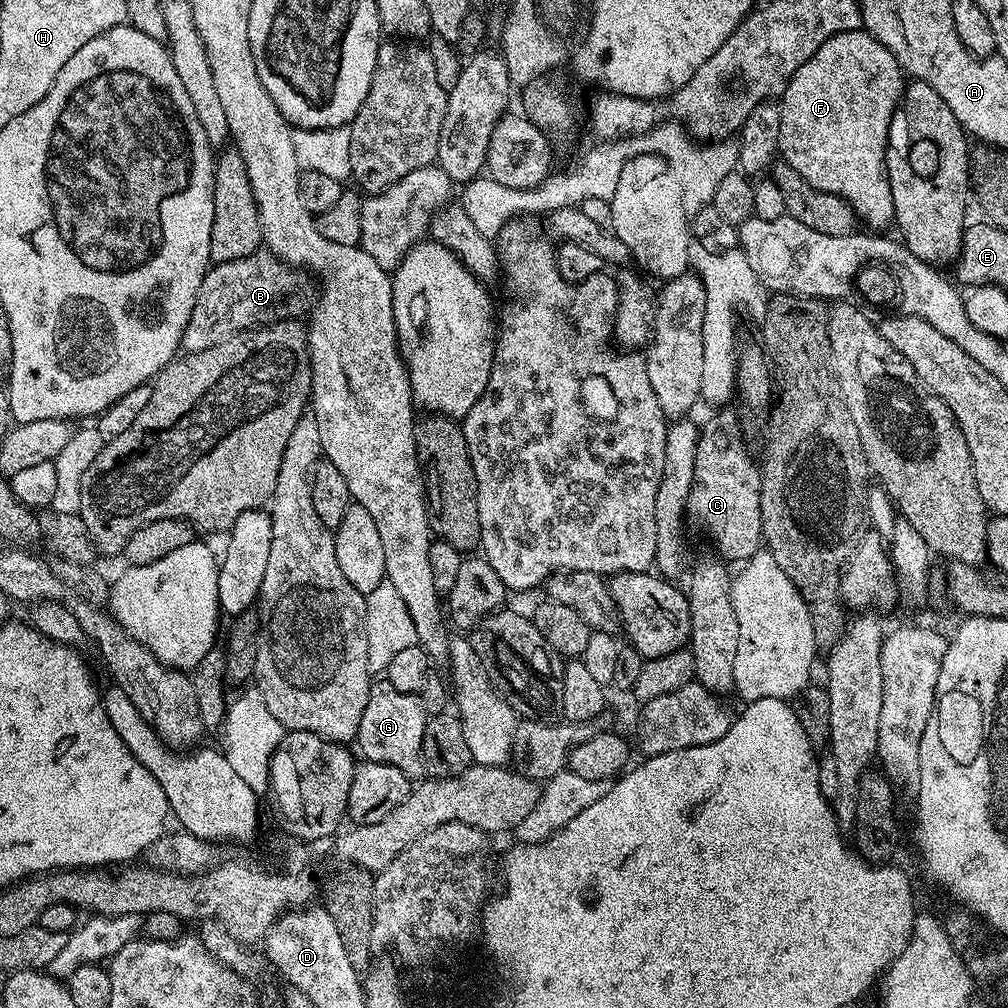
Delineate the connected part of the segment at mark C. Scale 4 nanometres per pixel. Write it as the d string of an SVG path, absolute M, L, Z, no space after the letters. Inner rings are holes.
M729 410L713 411L700 428L698 455L694 458L694 482L686 516L716 543L725 561L747 562L762 548L762 510L760 509L760 468L748 453L744 428Z

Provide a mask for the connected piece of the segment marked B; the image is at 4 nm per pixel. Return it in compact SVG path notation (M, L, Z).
M267 250L222 264L213 263L204 276L196 305L190 314L190 322L184 331L183 351L201 352L226 338L237 336L239 332L247 332L250 328L267 326L273 324L275 320L294 320L303 317L309 311L310 296L308 300L308 284L300 276L303 275L292 265L284 263Z

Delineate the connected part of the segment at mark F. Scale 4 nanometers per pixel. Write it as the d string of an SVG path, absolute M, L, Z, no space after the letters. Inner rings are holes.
M857 30L834 34L834 38L822 42L822 46L818 46L818 50L814 50L812 57L802 66L798 66L798 70L790 78L790 82L786 85L778 100L781 114L781 134L778 152L782 157L783 163L794 166L794 170L798 170L798 174L802 174L802 178L806 178L806 182L810 182L810 186L821 188L822 191L829 192L835 196L841 196L856 211L857 217L863 223L865 220L869 224L867 227L872 230L884 230L886 229L884 227L887 224L891 225L896 218L894 214L894 194L890 194L890 182L888 181L888 171L886 170L884 159L888 149L888 131L890 130L892 115L896 113L896 107L900 105L900 97L904 95L905 87L906 73L900 67L900 63L894 58L894 54L890 54L890 50L886 50L886 46L882 46L882 42L878 42L878 38L874 38L869 32Z

